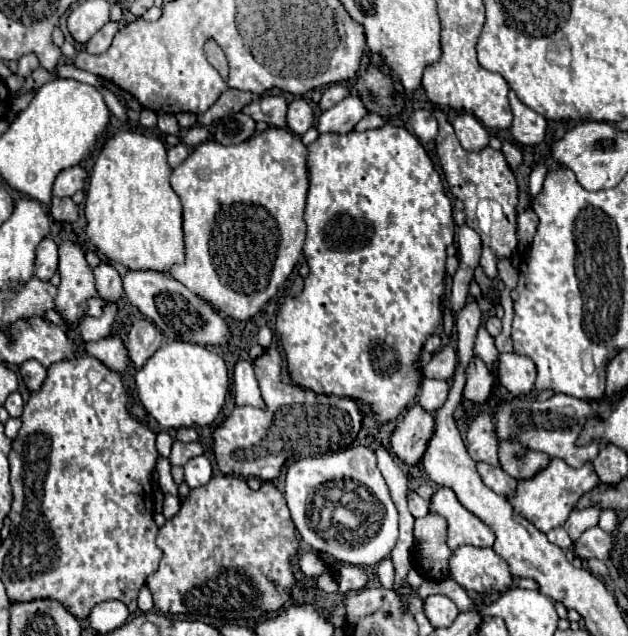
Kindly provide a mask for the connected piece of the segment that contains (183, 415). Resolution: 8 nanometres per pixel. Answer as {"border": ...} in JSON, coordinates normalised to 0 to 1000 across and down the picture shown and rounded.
{"border":[[[268,536],[217,586],[217,618],[239,656],[261,675],[325,671],[350,649],[363,618],[363,583],[357,564],[325,542]]]}

